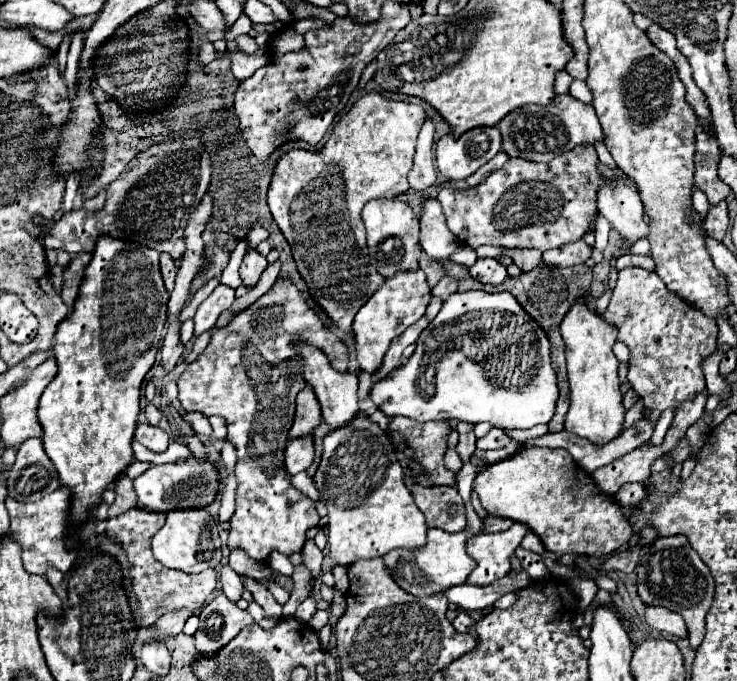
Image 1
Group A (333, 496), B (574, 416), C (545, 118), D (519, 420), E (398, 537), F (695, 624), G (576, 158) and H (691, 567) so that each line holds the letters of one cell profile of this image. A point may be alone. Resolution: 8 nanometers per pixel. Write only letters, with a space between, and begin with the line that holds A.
A E
B
C
D
F H
G

